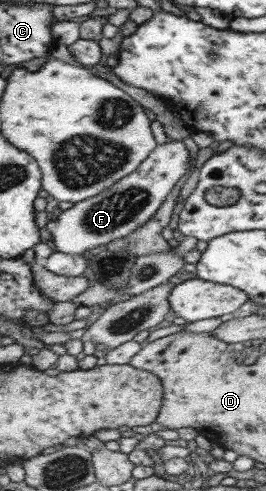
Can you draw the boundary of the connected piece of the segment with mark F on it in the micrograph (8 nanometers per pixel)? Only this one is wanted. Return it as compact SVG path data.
M171 141L158 144L135 173L119 180L101 194L77 202L72 208L63 210L56 220L49 220L43 230L45 237L52 238L57 252L78 256L83 255L87 250L125 237L141 226L141 223L149 221L177 182L187 174L191 175L195 167L196 160L191 158L183 142Z

